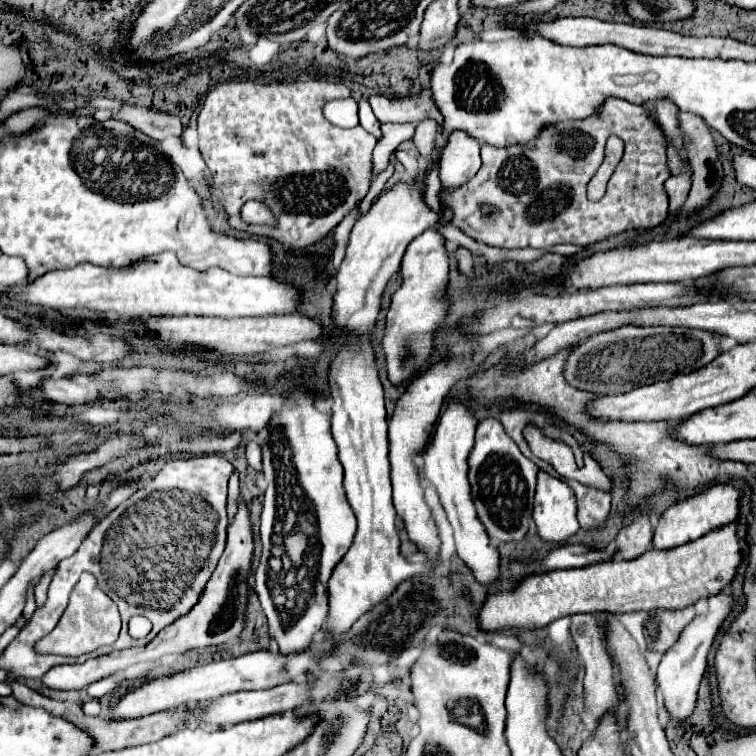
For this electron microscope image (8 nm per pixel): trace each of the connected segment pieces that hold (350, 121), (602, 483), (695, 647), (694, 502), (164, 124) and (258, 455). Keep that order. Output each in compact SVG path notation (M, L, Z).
M353 98L347 100L331 100L323 108L325 118L341 128L353 128L359 124L357 116L357 102Z
M585 454L585 466L581 470L575 472L575 480L589 484L589 486L597 486L601 490L609 490L611 488L611 480L607 478L607 474L601 470L601 466Z
M723 592L723 594L717 594L717 596L709 598L709 612L705 616L695 618L681 632L677 644L673 644L663 654L663 660L661 660L659 668L657 668L657 692L661 694L663 706L669 712L669 716L673 720L677 720L677 722L685 722L693 714L693 710L695 710L699 684L701 684L701 680L705 676L705 670L707 670L709 648L711 648L711 644L715 640L715 634L717 634L719 626L723 624L725 616L729 614L731 604L733 604L733 598L731 598L729 592Z
M731 484L711 486L707 492L701 492L693 498L687 498L683 502L677 502L675 506L667 508L663 512L663 516L659 518L659 524L653 532L653 548L671 550L675 546L697 540L721 526L727 526L729 522L735 522L737 512L739 512L739 496L741 496L741 492L735 490Z
M121 106L119 112L113 116L113 120L121 120L133 126L135 130L147 134L149 138L155 138L157 142L165 140L167 136L181 136L183 132L181 120L177 116L139 106Z
M248 442L245 446L245 454L248 464L256 470L262 469L262 452L256 443Z

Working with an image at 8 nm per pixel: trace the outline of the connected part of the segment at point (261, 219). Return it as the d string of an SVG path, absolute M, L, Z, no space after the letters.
M247 202L241 210L241 216L249 224L273 224L273 214L269 214L269 208L261 202Z

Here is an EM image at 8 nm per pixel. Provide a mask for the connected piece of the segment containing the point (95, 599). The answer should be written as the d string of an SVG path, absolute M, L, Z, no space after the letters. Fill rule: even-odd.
M85 572L77 586L71 592L69 606L65 608L57 628L47 634L43 640L39 640L37 650L43 654L63 654L63 656L81 656L87 652L93 652L101 646L109 646L117 640L117 634L121 630L121 618L117 606L111 602L111 598L97 586L97 580L93 574Z

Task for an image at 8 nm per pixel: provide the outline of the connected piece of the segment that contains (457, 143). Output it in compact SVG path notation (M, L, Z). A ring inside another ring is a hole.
M451 134L439 162L439 178L443 190L455 190L467 184L481 168L479 142L467 134Z

